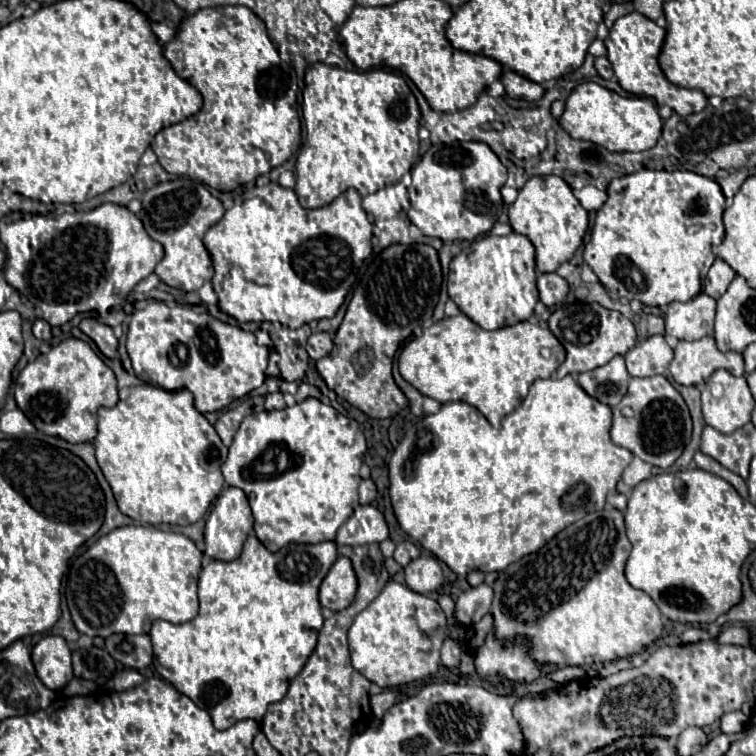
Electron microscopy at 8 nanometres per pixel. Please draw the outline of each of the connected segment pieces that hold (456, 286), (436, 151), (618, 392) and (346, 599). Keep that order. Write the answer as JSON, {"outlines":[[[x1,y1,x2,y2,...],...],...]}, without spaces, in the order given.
{"outlines":[[[516,232,508,236,486,234,474,240,450,262,448,294,456,306,484,330,528,320,538,302,532,242]],[[454,142,448,146,430,146,430,150,412,168,412,186,408,188,412,208,408,210,408,218,414,226,422,230,424,236,434,236,442,242,474,240,476,236,490,232,490,228,494,226,502,208,500,188,504,186,506,176,506,166,482,142]],[[614,356,608,364,584,372,578,376,578,384,596,400,608,406,616,406,628,390,630,374,626,370,624,358]],[[340,556,320,586,320,604,334,612,348,608,354,602,358,590,358,578,350,564,350,558]]]}

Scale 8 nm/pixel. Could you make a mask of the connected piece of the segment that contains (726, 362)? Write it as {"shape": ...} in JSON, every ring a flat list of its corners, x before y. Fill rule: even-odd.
{"shape":[[706,336,706,338,694,340,694,342,686,342,686,340,678,342,678,346,674,348,674,360,670,364,670,374,682,386,698,386,698,384,706,382,712,376,712,372,716,372,720,368,732,372,734,376,742,376,744,374,742,354,738,354,738,352,720,352,716,348,714,338]]}

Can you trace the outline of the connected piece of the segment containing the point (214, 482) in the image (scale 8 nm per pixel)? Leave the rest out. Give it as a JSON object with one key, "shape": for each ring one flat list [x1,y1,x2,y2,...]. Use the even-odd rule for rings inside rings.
{"shape":[[140,384,130,388,130,396,120,400,112,408,100,408,97,412,98,436,94,440,96,460,112,486,118,508,140,524,172,524,188,526,198,522,224,488,224,476,220,472,228,448,222,444,214,426,194,408,190,392,174,390,168,392,158,386]]}

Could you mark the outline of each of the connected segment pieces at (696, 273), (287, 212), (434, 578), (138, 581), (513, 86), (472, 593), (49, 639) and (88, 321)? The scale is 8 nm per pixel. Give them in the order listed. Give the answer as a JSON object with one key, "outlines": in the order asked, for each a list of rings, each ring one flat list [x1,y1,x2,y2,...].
{"outlines":[[[648,170,614,178,608,186,608,200,596,214,584,260,600,282,620,298,636,298,646,306,660,306,678,300,692,300,714,264,712,232,688,234,686,226,696,220,722,220,722,188,688,170]],[[269,183,264,186,254,186,253,190,249,193,244,193,243,188,248,188,246,185,239,186,236,190,226,193,220,192,216,189,209,187,212,195,220,199,225,207,225,214,222,216,220,222,216,222,204,236,204,244,212,256,212,262,214,262,214,278,212,278,212,284,214,284,214,292,218,294,218,306,222,312,234,316,238,322,280,322,288,328,300,328,312,320,322,320,322,318,332,318,336,314,336,310,342,306,348,290,352,288,354,280,356,280,356,274,358,274,358,268,362,266,364,258,370,256,372,252,372,222,368,220,364,208,362,208,362,198,360,194,354,190,354,188,348,189,346,192,338,196,332,204,328,206,322,206,322,208,316,208,316,210,304,210,300,204,298,204,298,198,294,194,294,190,290,188,282,188,276,183]],[[428,554,412,560,404,568,404,574,406,574,406,584,418,594,430,594,438,590,444,582,444,574,438,560]],[[122,526,102,536,82,556,70,564,66,602,72,620,80,634,102,636,110,634,148,634,154,620,168,620,174,624,188,622,198,614,198,574,202,552,184,534,162,532,148,526]],[[504,70,502,82,506,88,506,94,512,98,524,98,524,100,540,100,544,94,544,88,512,70]],[[480,584,476,588,462,592,456,600,456,620,466,626,476,624,490,610,492,596,494,592,488,584]],[[54,634,44,636,32,648,32,662,38,678,50,688,60,690,72,680,72,662,66,640]],[[84,318,84,320,80,322,80,330,96,342,98,350,100,350,106,358,114,358,114,356,116,356,118,340,116,340,116,336,114,336,114,332,112,332,110,326,98,322,96,318]]]}

